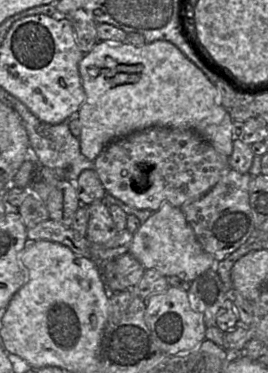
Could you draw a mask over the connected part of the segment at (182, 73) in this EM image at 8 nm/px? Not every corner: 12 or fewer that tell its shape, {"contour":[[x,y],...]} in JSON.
{"contour":[[165,40],[79,62],[81,153],[150,127],[233,151],[215,86]]}

